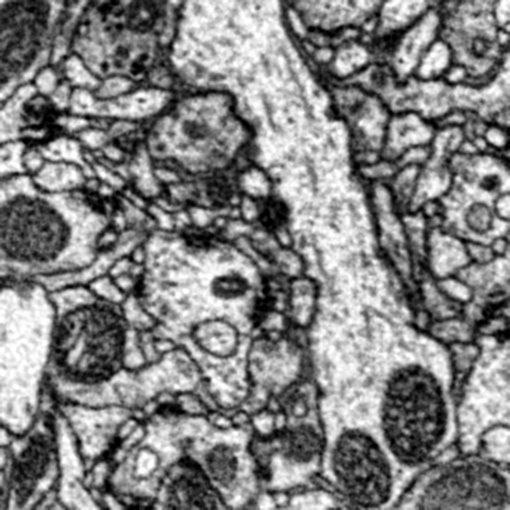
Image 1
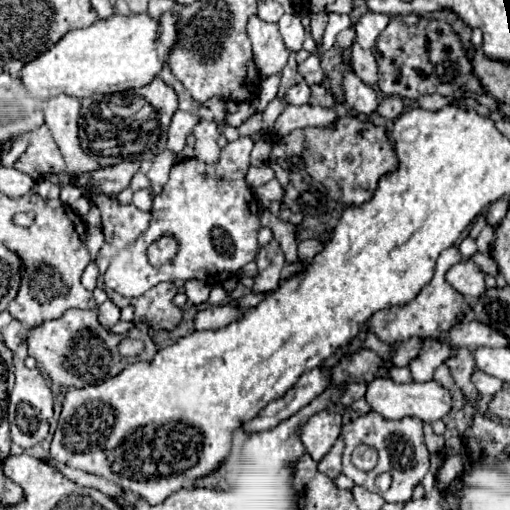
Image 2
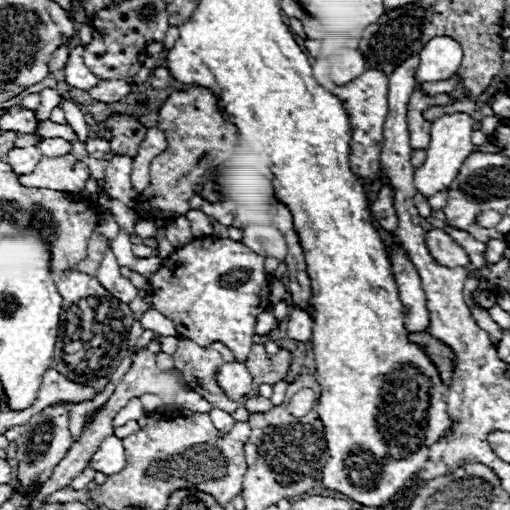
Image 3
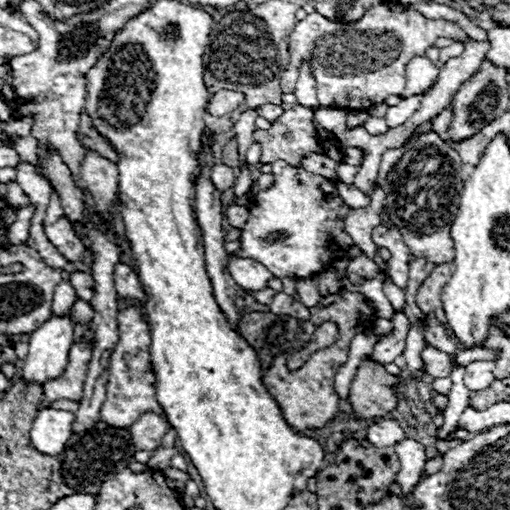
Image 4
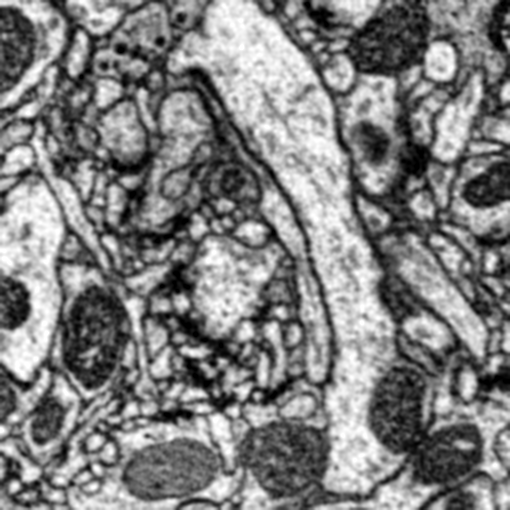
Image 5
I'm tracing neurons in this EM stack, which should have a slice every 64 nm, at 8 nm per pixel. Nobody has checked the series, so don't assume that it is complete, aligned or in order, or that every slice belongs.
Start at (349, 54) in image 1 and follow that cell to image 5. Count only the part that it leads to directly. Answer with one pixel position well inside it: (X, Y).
(340, 75)

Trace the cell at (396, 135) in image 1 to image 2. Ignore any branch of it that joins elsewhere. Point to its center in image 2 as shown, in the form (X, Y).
(433, 355)

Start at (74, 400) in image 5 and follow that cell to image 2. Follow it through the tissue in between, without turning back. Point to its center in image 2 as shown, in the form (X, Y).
(1, 115)

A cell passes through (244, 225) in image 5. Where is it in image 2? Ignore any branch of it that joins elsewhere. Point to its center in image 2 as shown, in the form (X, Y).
(269, 263)

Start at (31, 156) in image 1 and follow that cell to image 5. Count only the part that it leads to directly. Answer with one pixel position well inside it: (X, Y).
(21, 159)

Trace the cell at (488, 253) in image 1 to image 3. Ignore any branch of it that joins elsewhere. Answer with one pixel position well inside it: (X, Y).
(476, 250)

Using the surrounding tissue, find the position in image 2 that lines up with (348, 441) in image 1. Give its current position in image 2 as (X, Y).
(110, 404)

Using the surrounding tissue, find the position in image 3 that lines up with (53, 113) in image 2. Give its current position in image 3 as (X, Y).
(55, 399)

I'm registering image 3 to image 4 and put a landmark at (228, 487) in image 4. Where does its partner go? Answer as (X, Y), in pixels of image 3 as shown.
(258, 21)

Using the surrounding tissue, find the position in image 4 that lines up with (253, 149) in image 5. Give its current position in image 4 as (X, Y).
(246, 361)

